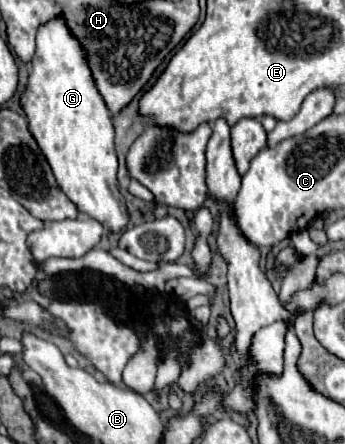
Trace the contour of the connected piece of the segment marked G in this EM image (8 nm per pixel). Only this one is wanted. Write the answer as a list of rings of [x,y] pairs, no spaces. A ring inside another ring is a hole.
[[[55,18],[47,24],[43,24],[37,32],[37,52],[31,62],[33,70],[29,74],[27,90],[21,96],[21,106],[27,114],[29,128],[45,154],[57,184],[65,192],[65,196],[77,206],[79,212],[99,220],[109,234],[121,232],[129,224],[129,212],[125,206],[125,198],[117,184],[117,156],[113,146],[113,122],[109,116],[109,110],[97,92],[97,86],[93,82],[91,70],[87,66],[87,54],[81,48],[81,44],[71,36],[67,30],[63,18]]]

